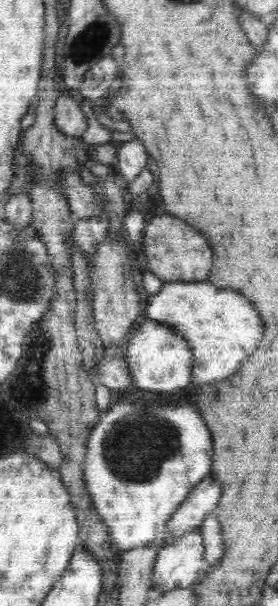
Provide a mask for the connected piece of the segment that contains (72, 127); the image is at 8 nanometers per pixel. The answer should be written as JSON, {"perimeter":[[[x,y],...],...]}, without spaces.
{"perimeter":[[[76,92],[59,95],[53,112],[56,128],[70,136],[81,137],[88,128],[87,116],[80,110],[81,98]]]}

